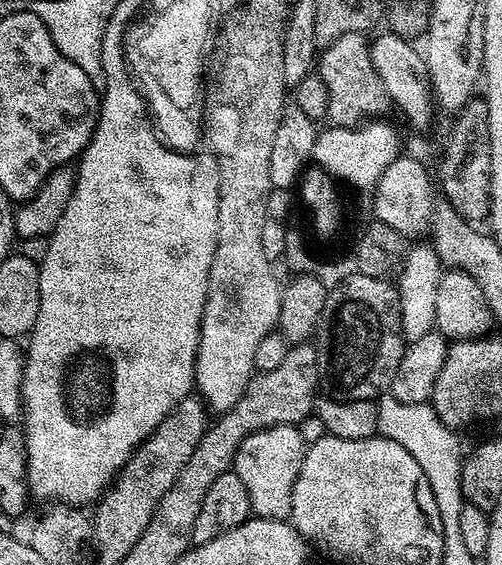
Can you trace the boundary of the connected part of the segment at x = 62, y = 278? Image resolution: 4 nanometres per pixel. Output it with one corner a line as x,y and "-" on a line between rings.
106,36
103,40
103,72
105,73
105,81
103,83
103,93
100,95
101,112
97,115
97,127
93,130
93,139
85,146
85,150
80,154
79,161
75,166
75,181
73,184
73,195
69,198
67,204
67,212
63,212
63,216
59,220
59,224
53,229
53,233
48,235
49,247
47,248
47,258
40,264
39,272
39,316
35,320
33,330
27,336
27,349
25,355
25,371
21,377
21,405
23,407
23,433
25,435
25,447
27,448
27,477
29,479
29,493
34,499
42,498
45,504
68,504
78,508
88,507
90,504
96,503
98,499
104,495
109,489
111,483
120,474
121,469
127,464
127,460
143,442
155,432
155,428
159,428
159,424
165,417
170,414
175,407
185,398
190,397
194,393
195,383
195,360
197,359
197,349
199,348
199,332
201,331
201,321
203,320
203,304
207,300
207,280
211,272
211,260
215,256
215,244
217,243
217,221
219,220
219,168
217,167
216,158
201,158
197,162
193,162
190,158
178,156
177,154
168,153
162,149
161,145
154,142
154,133
149,128
145,132
137,132
137,96
131,94
129,82
121,82
119,78
119,58
112,50
114,47
114,39

